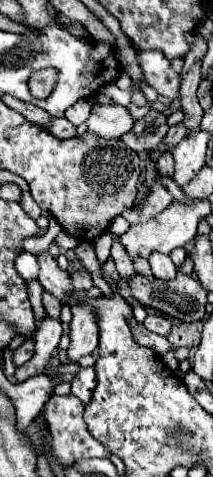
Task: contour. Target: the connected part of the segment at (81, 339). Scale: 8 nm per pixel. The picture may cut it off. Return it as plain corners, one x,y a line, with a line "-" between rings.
70,306
72,320
70,320
70,348
68,358
70,362
78,362
78,358
92,354
98,346
98,326
96,326
96,310
92,306

